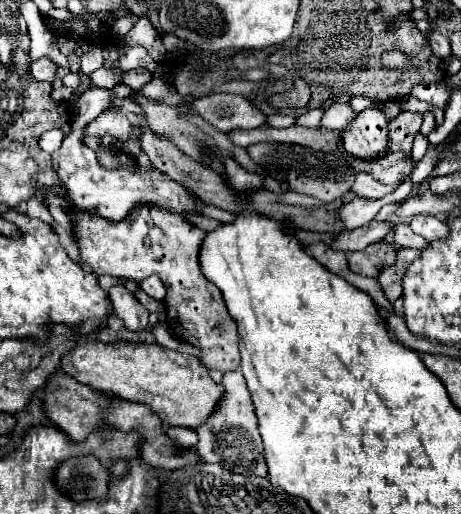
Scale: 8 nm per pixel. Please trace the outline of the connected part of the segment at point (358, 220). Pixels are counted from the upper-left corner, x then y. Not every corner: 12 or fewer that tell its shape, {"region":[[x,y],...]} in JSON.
{"region":[[358,199],[340,207],[344,229],[368,225],[382,199]]}

